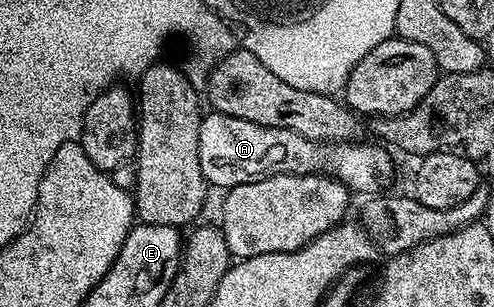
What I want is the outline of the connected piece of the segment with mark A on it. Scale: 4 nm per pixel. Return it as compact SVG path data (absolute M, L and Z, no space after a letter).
M210 112L200 124L200 172L204 172L211 187L222 186L221 188L264 180L277 174L325 174L343 182L351 192L359 190L365 196L374 196L385 191L382 189L393 180L394 162L390 159L391 151L385 145L362 141L313 142L300 136L300 132L288 132L288 128L268 128L252 124L252 120L240 120L236 116Z

